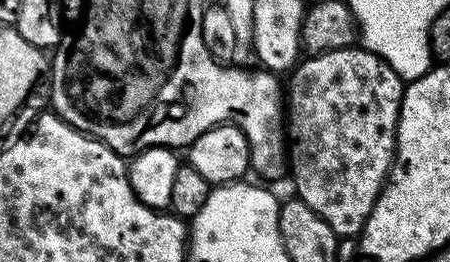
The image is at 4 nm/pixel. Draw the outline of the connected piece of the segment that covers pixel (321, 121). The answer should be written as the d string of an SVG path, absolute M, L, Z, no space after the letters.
M362 46L323 52L319 56L308 55L306 59L290 73L290 76L292 76L291 92L289 88L289 115L285 120L285 131L289 145L289 176L290 179L295 179L294 195L306 202L315 211L316 215L331 227L331 231L335 233L336 237L352 236L352 238L355 238L362 233L365 222L377 202L379 191L382 190L386 181L387 173L391 170L391 163L395 160L395 131L399 125L399 109L403 106L405 82L383 59L377 54L368 52Z

